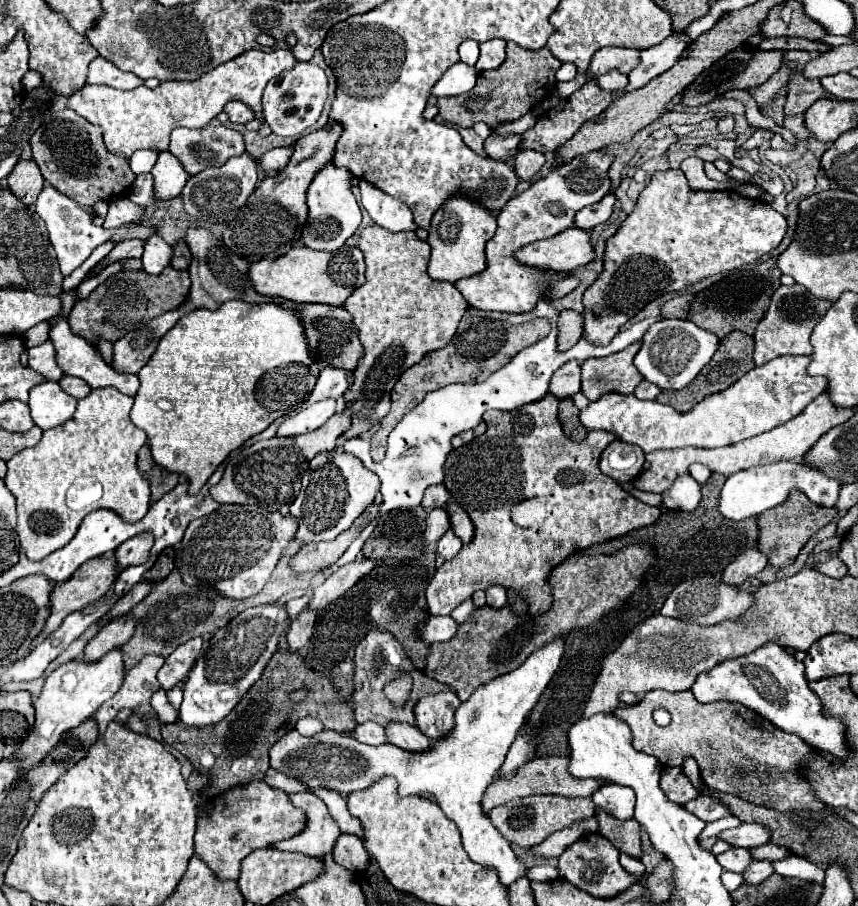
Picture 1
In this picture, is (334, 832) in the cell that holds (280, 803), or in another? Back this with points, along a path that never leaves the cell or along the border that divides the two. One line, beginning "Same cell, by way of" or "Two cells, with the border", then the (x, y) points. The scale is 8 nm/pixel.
Two cells, with the border (275, 846), (280, 841), (291, 839), (302, 833), (307, 823), (306, 812), (303, 812), (303, 809), (292, 803), (289, 794)

